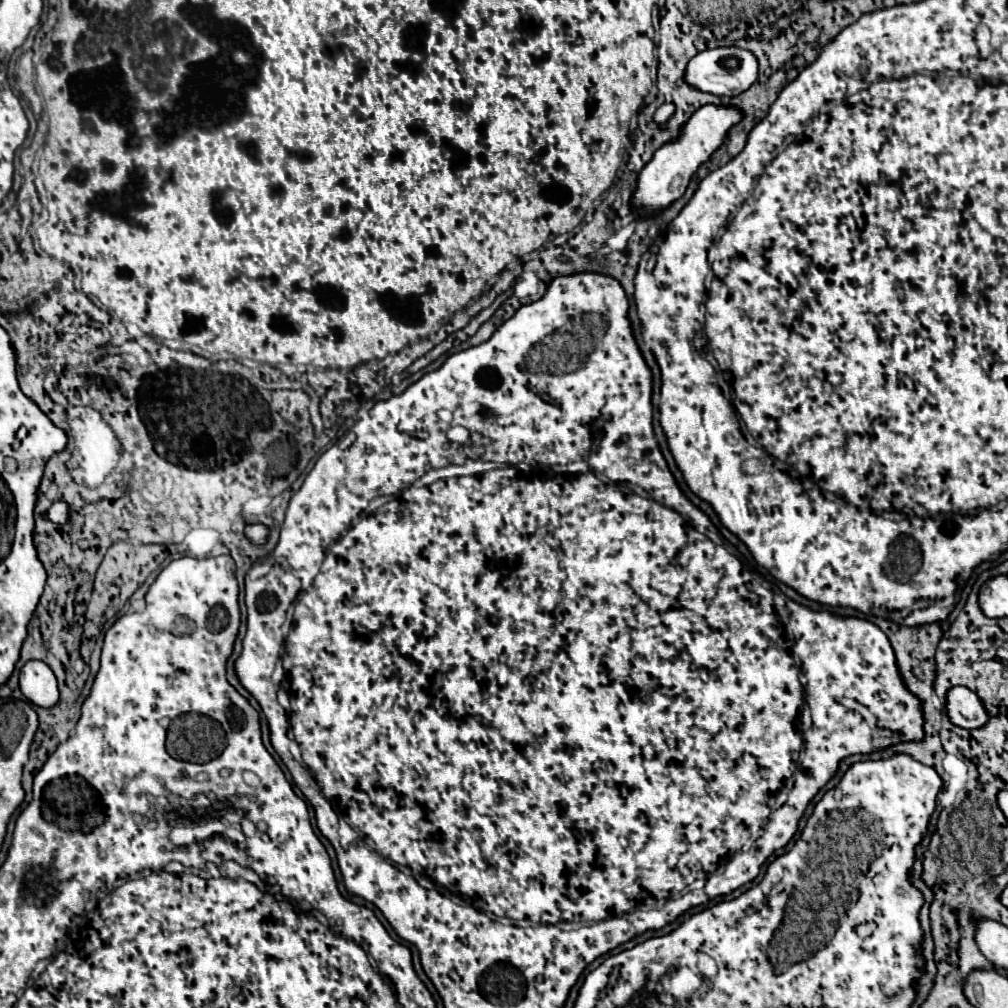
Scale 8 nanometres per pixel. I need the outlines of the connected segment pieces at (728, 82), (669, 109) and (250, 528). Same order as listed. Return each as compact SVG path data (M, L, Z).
M716 47L706 49L692 57L684 71L684 81L704 93L716 95L716 97L736 97L742 91L746 91L758 77L758 61L756 57L740 47Z
M662 105L662 107L656 109L656 113L654 113L652 119L654 119L654 123L658 123L658 125L666 125L672 115L674 115L674 107L672 107L672 105Z
M246 523L244 527L244 535L250 543L254 545L264 545L268 541L268 535L270 535L270 527L264 525L264 523Z

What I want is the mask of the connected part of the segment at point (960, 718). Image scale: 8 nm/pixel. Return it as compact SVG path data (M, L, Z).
M952 687L948 691L948 715L950 721L962 729L978 729L984 727L990 719L986 715L986 707L982 707L982 701L978 695L966 687Z

